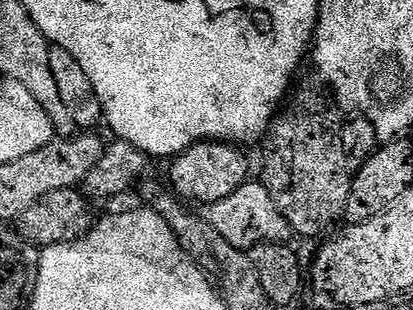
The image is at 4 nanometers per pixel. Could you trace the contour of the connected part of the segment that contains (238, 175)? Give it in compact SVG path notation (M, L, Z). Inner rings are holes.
M199 140L198 143L191 144L189 148L173 157L169 161L170 180L168 179L168 184L174 195L191 205L205 206L219 202L222 198L239 190L248 180L246 156L240 149L233 148L230 144L233 143L222 140Z

